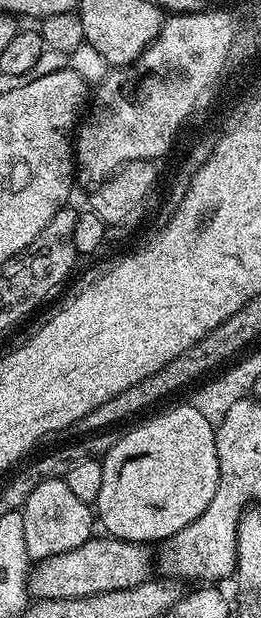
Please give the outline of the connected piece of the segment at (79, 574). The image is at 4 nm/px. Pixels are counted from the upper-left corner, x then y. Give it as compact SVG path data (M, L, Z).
M90 538L78 545L78 549L70 549L37 562L28 576L29 592L36 599L94 597L100 593L114 593L115 590L142 585L153 574L154 555L148 552L151 551L149 544L135 543L129 539L103 538Z

